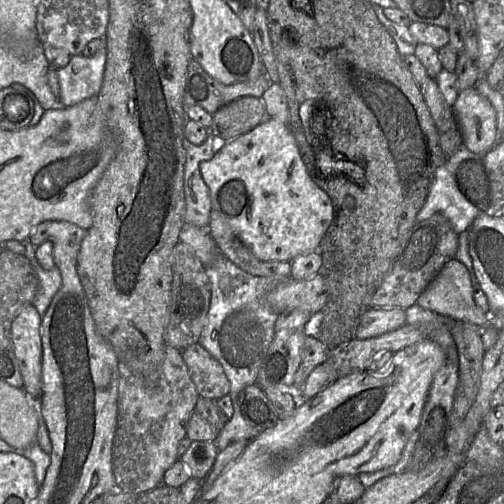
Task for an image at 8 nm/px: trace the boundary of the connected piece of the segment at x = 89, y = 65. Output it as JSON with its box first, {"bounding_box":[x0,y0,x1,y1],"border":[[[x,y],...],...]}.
{"bounding_box":[58,47,107,107],"border":[[[107,47],[99,49],[93,56],[72,56],[67,66],[58,69],[60,85],[59,100],[64,107],[98,95],[102,87]]]}

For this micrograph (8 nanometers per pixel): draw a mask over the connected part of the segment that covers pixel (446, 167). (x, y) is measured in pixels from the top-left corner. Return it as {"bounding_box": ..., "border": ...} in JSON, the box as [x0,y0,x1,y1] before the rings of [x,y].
{"bounding_box":[416,145,484,233],"border":[[[464,145],[447,162],[437,170],[435,179],[429,189],[426,201],[416,216],[421,222],[433,215],[444,216],[454,231],[459,233],[468,230],[476,217],[482,213],[459,190],[455,172],[460,163],[468,159],[482,159],[484,155],[477,155],[469,151]]]}

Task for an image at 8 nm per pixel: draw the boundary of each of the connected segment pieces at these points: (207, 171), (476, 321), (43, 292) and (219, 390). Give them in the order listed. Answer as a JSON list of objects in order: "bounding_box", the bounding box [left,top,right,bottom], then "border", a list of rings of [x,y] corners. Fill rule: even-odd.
[{"bounding_box":[200,118,334,261],"border":[[[265,118],[255,128],[225,142],[212,159],[200,164],[200,173],[209,188],[211,210],[218,212],[240,240],[262,261],[289,261],[318,251],[334,218],[329,195],[309,176],[295,138],[288,127],[275,118]]]},{"bounding_box":[417,258,495,328],"border":[[[456,258],[449,260],[428,287],[417,299],[417,304],[439,316],[446,316],[455,322],[467,322],[479,328],[495,324],[490,313],[483,312],[475,303],[473,287],[466,266]]]},{"bounding_box":[22,240,61,317],"border":[[[24,240],[22,243],[25,246],[24,256],[30,261],[38,278],[39,286],[33,300],[33,305],[42,317],[61,286],[61,273],[56,267],[52,270],[43,269],[35,259],[36,247],[29,240]]]},{"bounding_box":[181,342,230,400],"border":[[[199,342],[181,353],[199,397],[218,400],[229,395],[230,383],[223,367]]]}]

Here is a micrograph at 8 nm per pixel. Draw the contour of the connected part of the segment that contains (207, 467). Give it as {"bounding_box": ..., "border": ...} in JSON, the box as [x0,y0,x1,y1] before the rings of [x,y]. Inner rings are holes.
{"bounding_box":[180,441,218,480],"border":[[[192,441],[187,451],[180,457],[191,478],[204,480],[210,472],[218,449],[213,441]]]}

